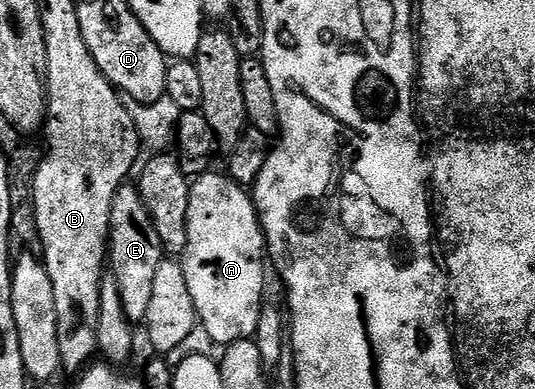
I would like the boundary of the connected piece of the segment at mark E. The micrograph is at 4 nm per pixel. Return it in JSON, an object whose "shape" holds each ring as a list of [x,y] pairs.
{"shape":[[[125,182],[113,194],[111,207],[111,234],[109,237],[109,274],[117,282],[121,292],[121,306],[125,308],[127,319],[143,322],[149,302],[152,301],[153,278],[157,268],[165,258],[161,240],[153,226],[153,218],[141,198],[134,183]]]}

